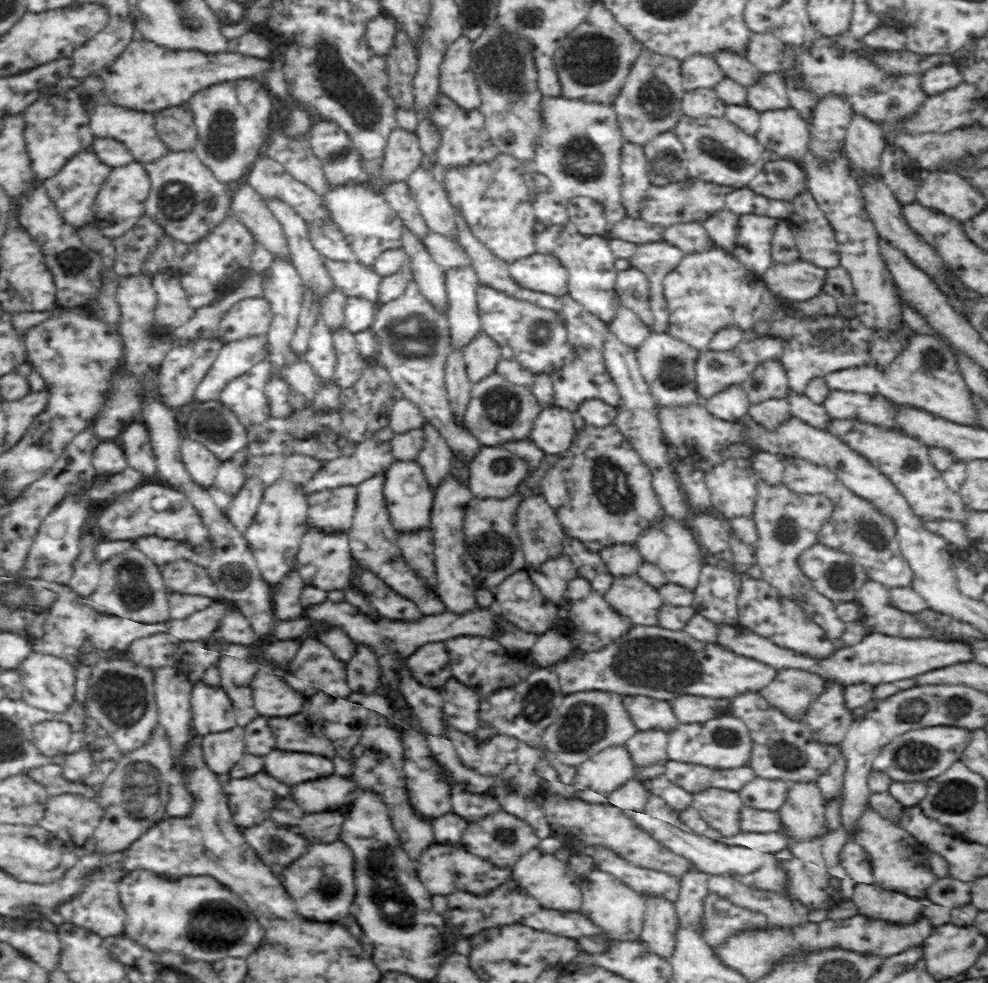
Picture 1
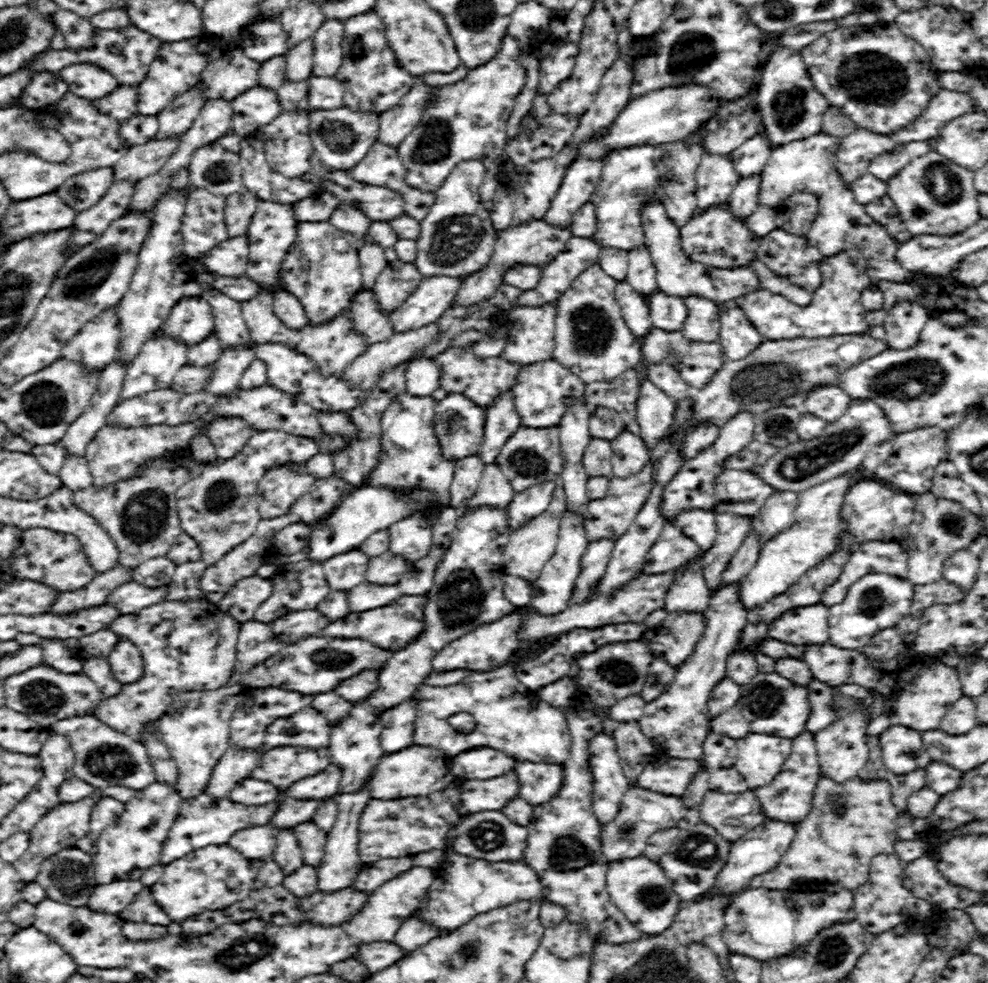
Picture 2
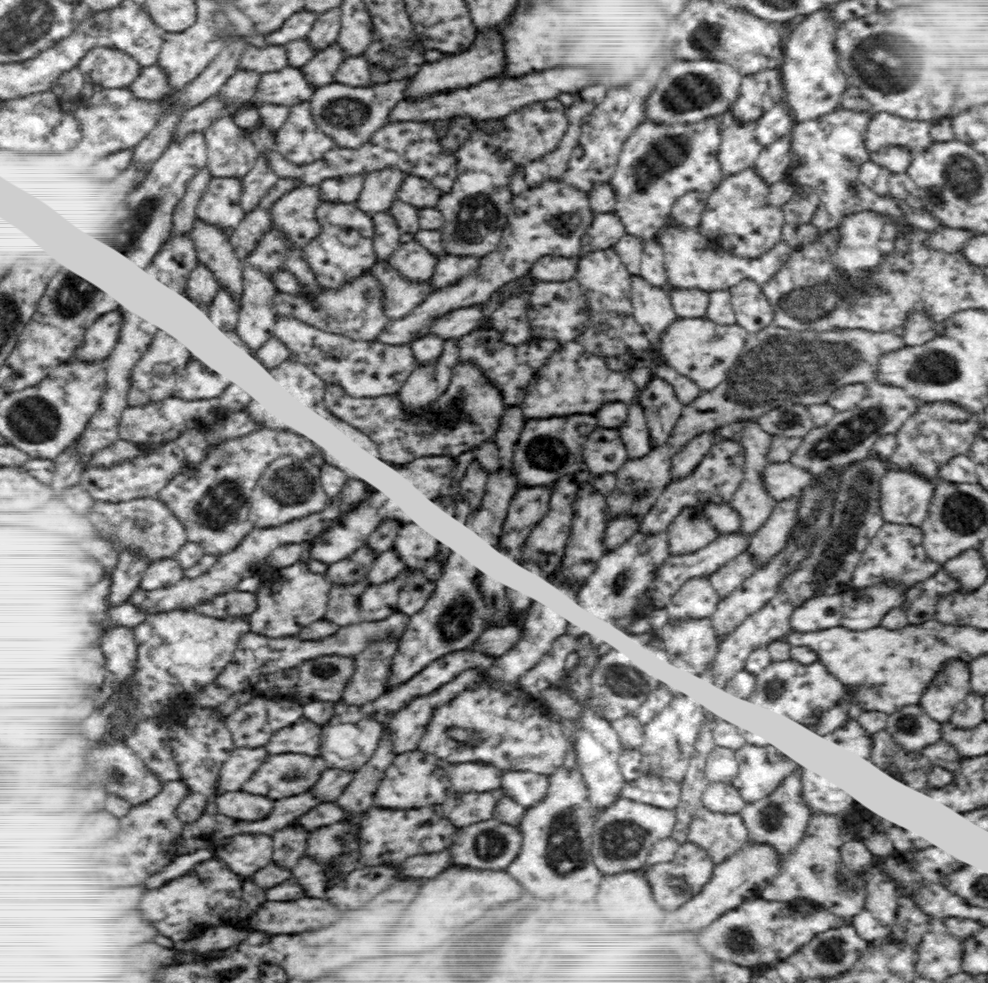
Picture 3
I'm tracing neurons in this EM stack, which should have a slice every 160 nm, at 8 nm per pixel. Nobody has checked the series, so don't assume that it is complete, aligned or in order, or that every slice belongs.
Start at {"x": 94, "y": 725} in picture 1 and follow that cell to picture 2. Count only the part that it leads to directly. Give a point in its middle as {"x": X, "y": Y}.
{"x": 966, "y": 752}

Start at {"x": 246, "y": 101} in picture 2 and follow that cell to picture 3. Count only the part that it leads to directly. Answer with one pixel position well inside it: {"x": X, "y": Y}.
{"x": 288, "y": 87}

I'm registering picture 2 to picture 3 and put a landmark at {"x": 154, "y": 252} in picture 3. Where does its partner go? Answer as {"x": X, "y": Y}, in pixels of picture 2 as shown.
{"x": 144, "y": 267}

